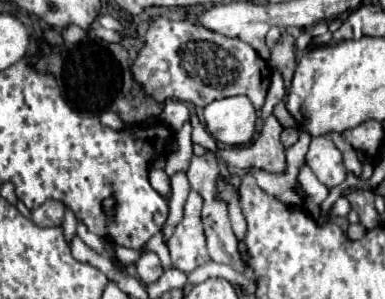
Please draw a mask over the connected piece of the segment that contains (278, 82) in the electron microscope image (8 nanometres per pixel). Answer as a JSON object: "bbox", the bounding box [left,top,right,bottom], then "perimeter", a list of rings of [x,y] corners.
{"bbox":[261,72,285,118],"perimeter":[[[275,72],[275,74],[273,74],[273,78],[271,78],[271,86],[269,86],[267,102],[265,102],[265,106],[261,108],[261,116],[263,116],[263,118],[267,118],[267,116],[273,112],[275,104],[279,104],[283,98],[285,98],[285,86],[283,86],[283,78],[281,78],[281,76]]]}

